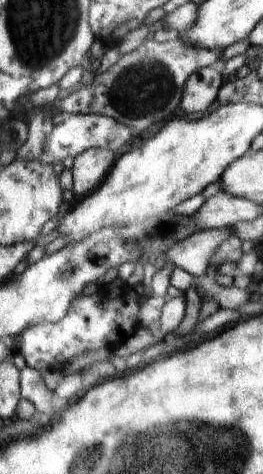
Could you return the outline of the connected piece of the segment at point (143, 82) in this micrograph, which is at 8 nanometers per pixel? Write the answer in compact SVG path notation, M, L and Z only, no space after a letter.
M180 38L167 42L156 42L156 40L144 40L142 44L131 53L120 56L117 63L111 66L106 72L95 72L94 80L88 85L80 85L73 89L69 97L64 100L55 100L52 103L61 111L68 111L71 114L100 114L111 117L121 124L128 126L132 131L146 131L154 123L168 119L180 105L183 89L188 77L198 69L206 66L215 66L219 61L220 51L207 50L192 44L183 42Z

